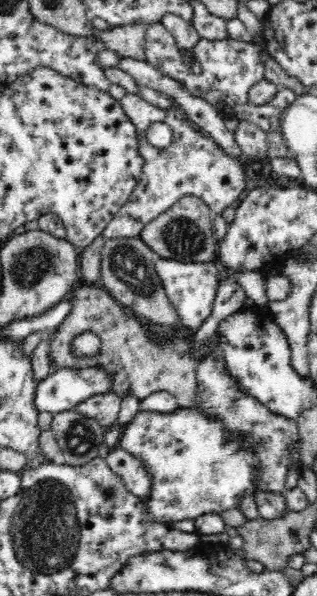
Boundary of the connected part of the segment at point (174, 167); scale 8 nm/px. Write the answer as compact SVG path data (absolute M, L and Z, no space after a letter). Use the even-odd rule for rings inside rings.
M126 93L120 102L124 114L136 128L138 154L142 156L142 175L139 185L132 191L131 199L116 213L102 236L105 240L138 238L144 227L158 215L164 214L185 196L196 196L209 206L214 216L238 202L246 186L244 167L238 159L227 154L212 138L193 125L184 113L174 106L170 111L155 108L138 94ZM152 122L162 122L172 129L172 143L157 149L148 143L144 132Z

